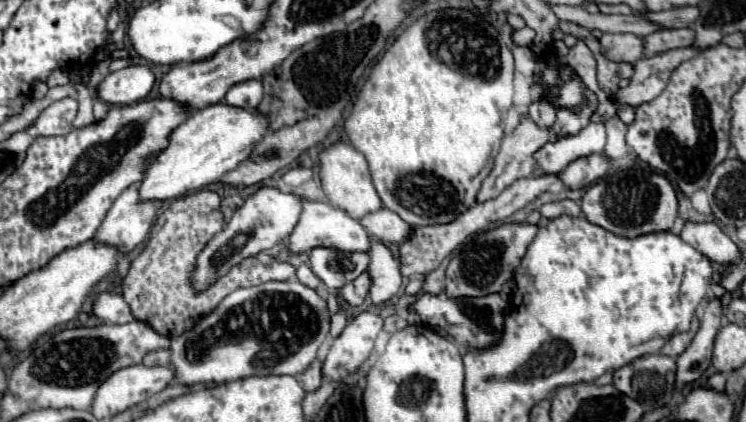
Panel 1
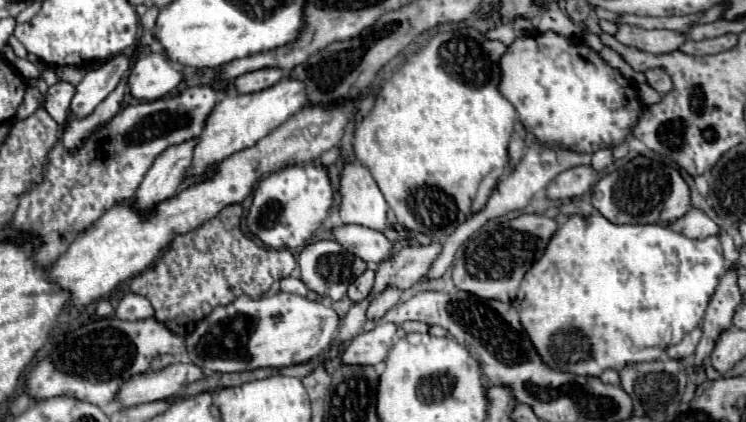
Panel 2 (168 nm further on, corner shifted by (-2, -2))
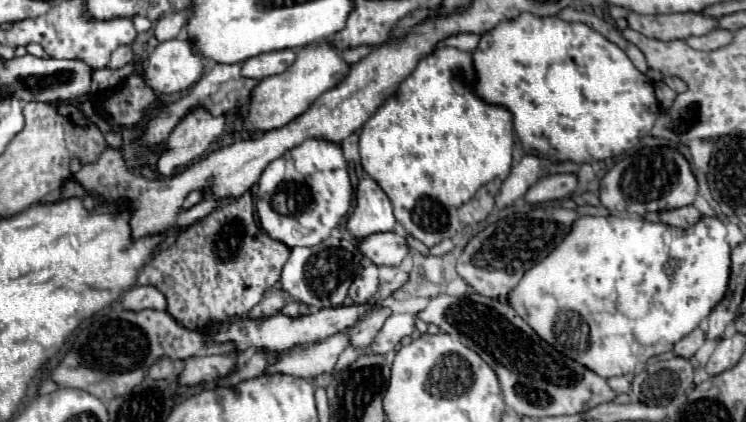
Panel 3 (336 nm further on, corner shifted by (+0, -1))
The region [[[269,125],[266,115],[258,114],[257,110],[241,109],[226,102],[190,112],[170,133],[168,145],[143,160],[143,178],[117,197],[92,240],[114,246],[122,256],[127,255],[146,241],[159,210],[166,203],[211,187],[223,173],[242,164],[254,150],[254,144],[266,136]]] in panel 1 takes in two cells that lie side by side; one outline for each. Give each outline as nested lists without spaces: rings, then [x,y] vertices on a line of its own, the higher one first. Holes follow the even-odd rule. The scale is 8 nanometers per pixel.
[[[217,105],[190,112],[186,120],[170,133],[168,145],[154,151],[143,160],[144,174],[138,188],[139,199],[159,202],[165,206],[172,202],[211,187],[223,173],[228,173],[242,164],[254,150],[254,144],[266,136],[270,125],[266,115],[254,109],[241,109],[238,106]]]
[[[135,182],[134,185],[125,189],[125,191],[117,197],[110,207],[109,212],[103,218],[103,222],[99,225],[95,236],[92,237],[92,240],[98,241],[101,244],[114,246],[115,249],[118,249],[118,251],[122,253],[122,256],[127,255],[137,245],[146,241],[159,210],[164,206],[159,202],[149,200],[142,202],[138,194],[139,184],[140,182]]]

